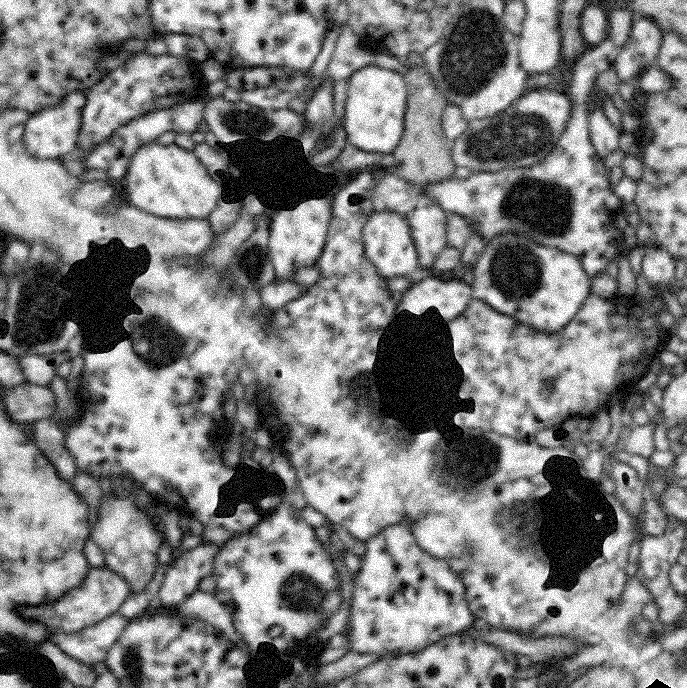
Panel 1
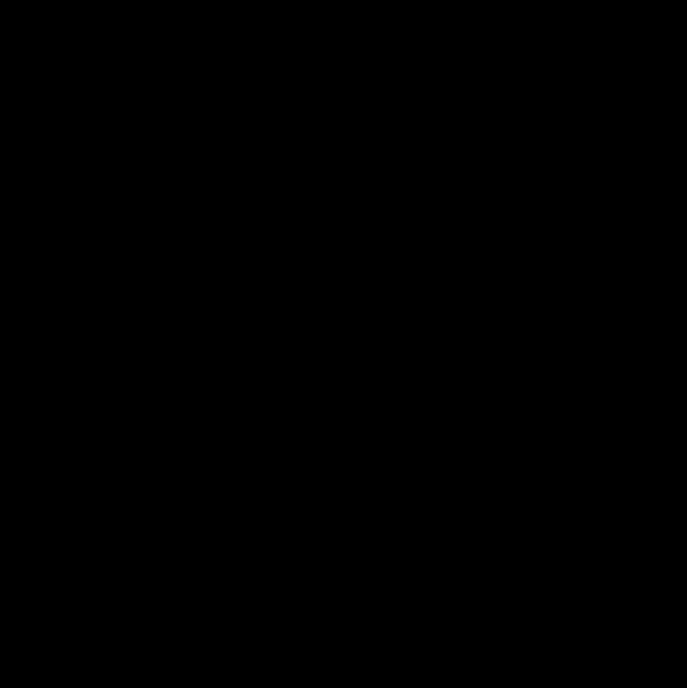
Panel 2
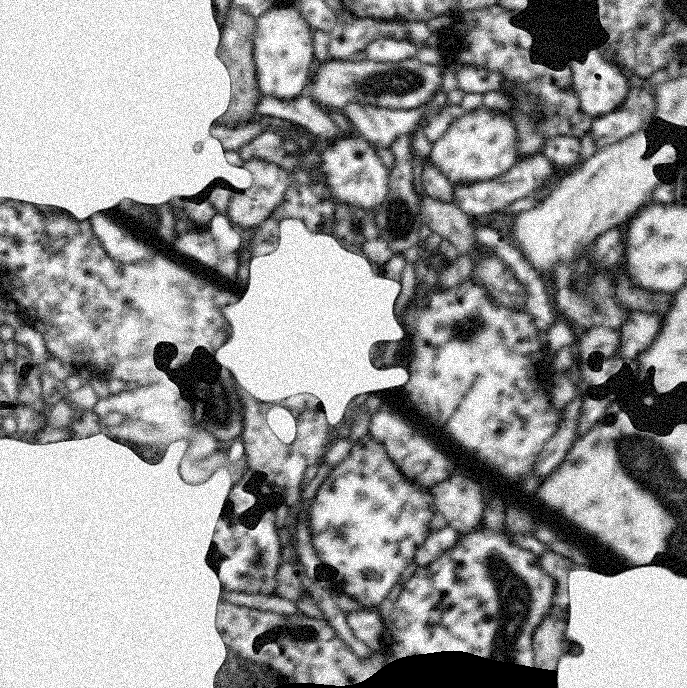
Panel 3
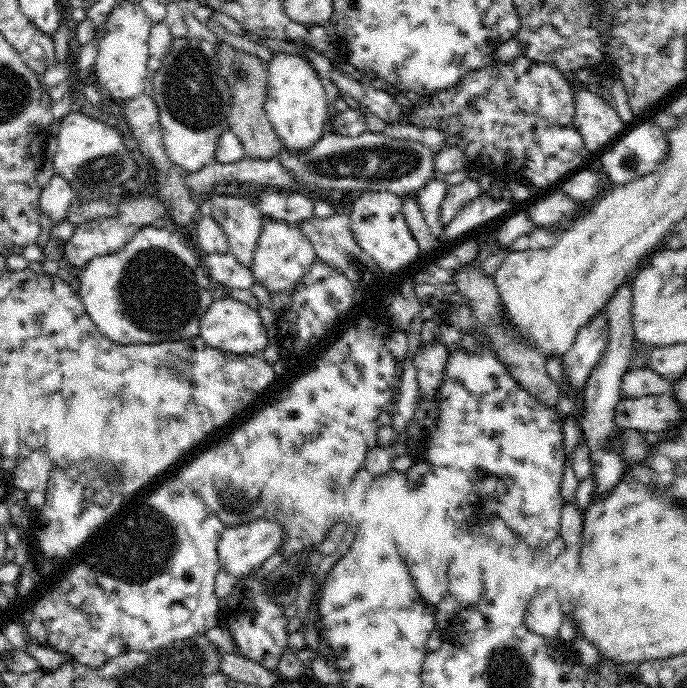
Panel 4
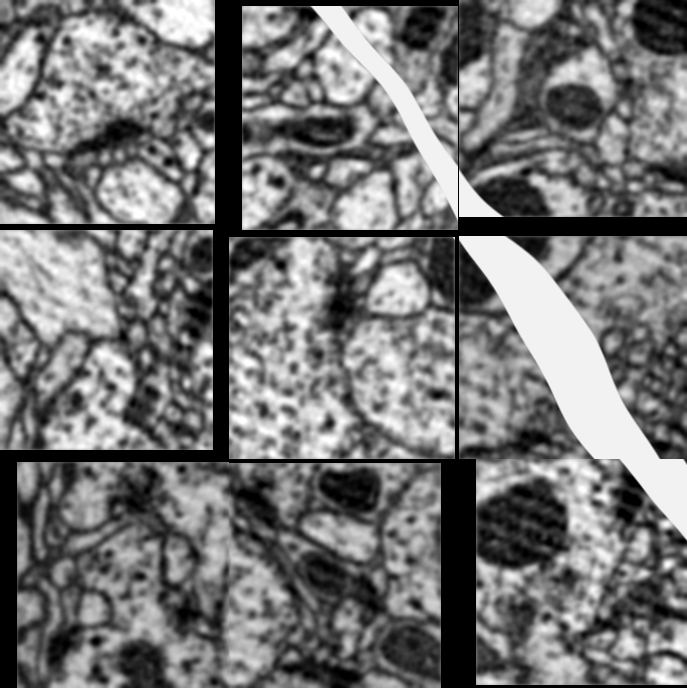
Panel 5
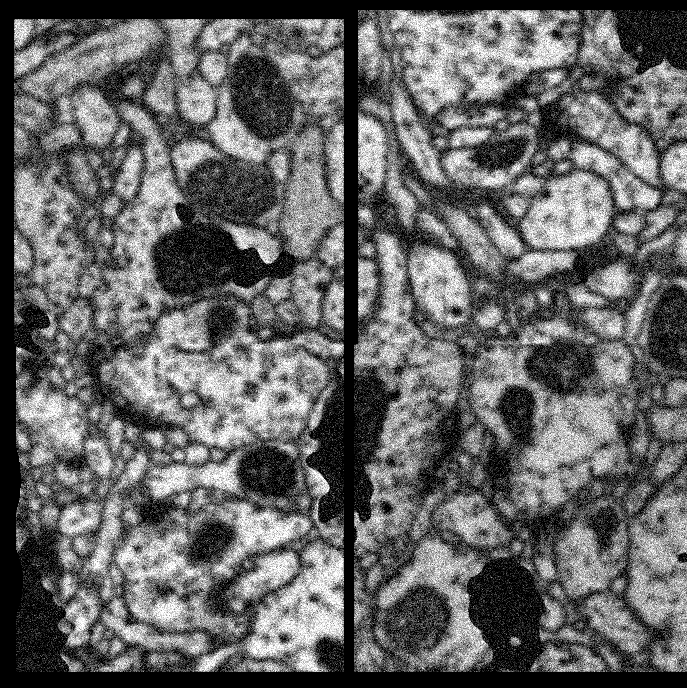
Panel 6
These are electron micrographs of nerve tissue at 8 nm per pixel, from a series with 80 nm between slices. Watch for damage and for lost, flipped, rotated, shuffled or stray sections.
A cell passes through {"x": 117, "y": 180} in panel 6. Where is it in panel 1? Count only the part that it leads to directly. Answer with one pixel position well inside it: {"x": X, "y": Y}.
{"x": 603, "y": 138}

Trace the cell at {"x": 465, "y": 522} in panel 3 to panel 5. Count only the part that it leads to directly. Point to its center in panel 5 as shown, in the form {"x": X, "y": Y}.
{"x": 179, "y": 556}

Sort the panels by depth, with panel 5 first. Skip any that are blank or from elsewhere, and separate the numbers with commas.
5, 4, 3, 1, 6

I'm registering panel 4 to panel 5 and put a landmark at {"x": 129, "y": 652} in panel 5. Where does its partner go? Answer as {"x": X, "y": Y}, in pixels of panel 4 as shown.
{"x": 507, "y": 665}

